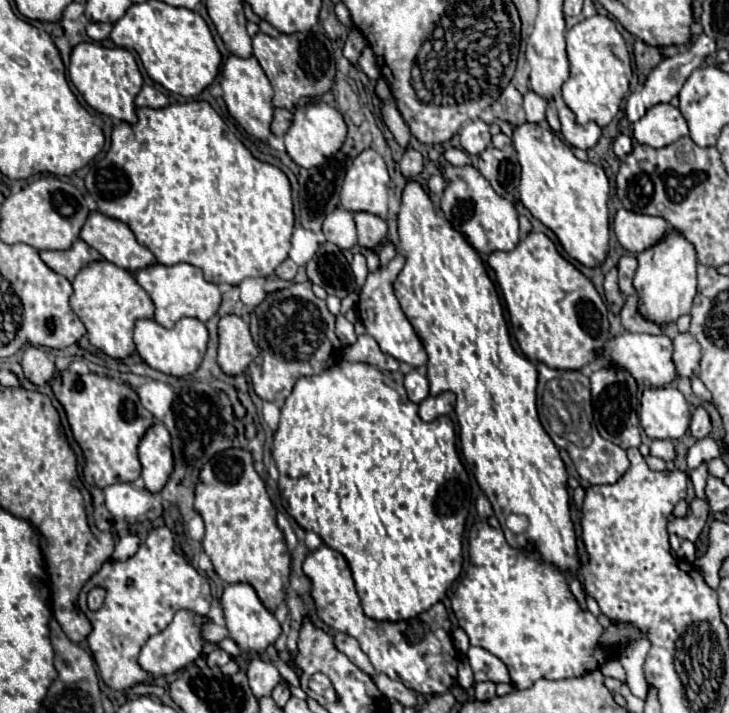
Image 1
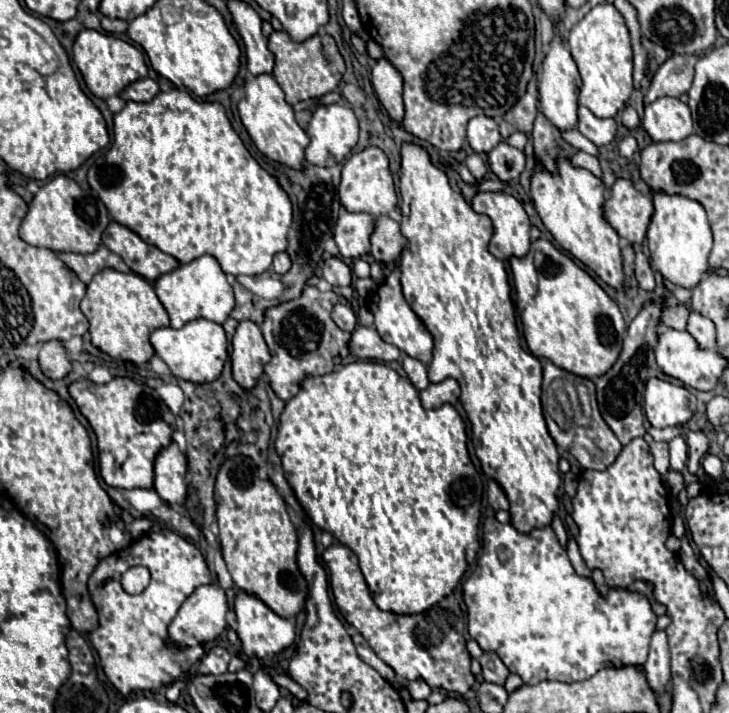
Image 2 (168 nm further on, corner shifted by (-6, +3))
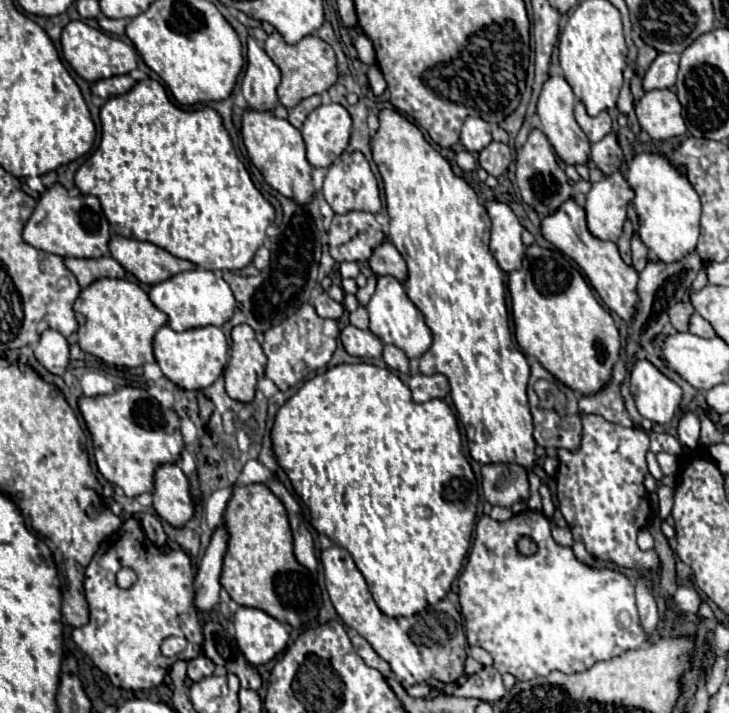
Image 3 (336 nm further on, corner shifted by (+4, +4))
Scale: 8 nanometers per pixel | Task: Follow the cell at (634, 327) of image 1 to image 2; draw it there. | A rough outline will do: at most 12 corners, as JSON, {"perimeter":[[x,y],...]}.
{"perimeter":[[688,304],[664,308],[664,326],[686,330]]}

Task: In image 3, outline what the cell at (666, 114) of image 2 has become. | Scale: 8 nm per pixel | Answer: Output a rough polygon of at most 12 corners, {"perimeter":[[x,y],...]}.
{"perimeter":[[668,89],[644,93],[636,117],[652,139],[686,133],[682,105]]}

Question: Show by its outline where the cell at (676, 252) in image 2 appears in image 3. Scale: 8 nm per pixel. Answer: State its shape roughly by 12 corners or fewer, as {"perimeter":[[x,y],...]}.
{"perimeter":[[640,153],[626,181],[654,259],[694,253],[700,199],[662,155]]}

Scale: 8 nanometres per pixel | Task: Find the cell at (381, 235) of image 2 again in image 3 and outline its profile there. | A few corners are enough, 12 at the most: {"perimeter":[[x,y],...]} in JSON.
{"perimeter":[[388,237],[368,263],[376,275],[406,279],[406,261]]}

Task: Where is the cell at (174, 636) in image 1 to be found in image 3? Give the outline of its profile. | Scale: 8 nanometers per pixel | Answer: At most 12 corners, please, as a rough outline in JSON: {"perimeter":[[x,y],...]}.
{"perimeter":[[224,527],[212,535],[194,579],[194,607],[210,613],[220,597]]}

